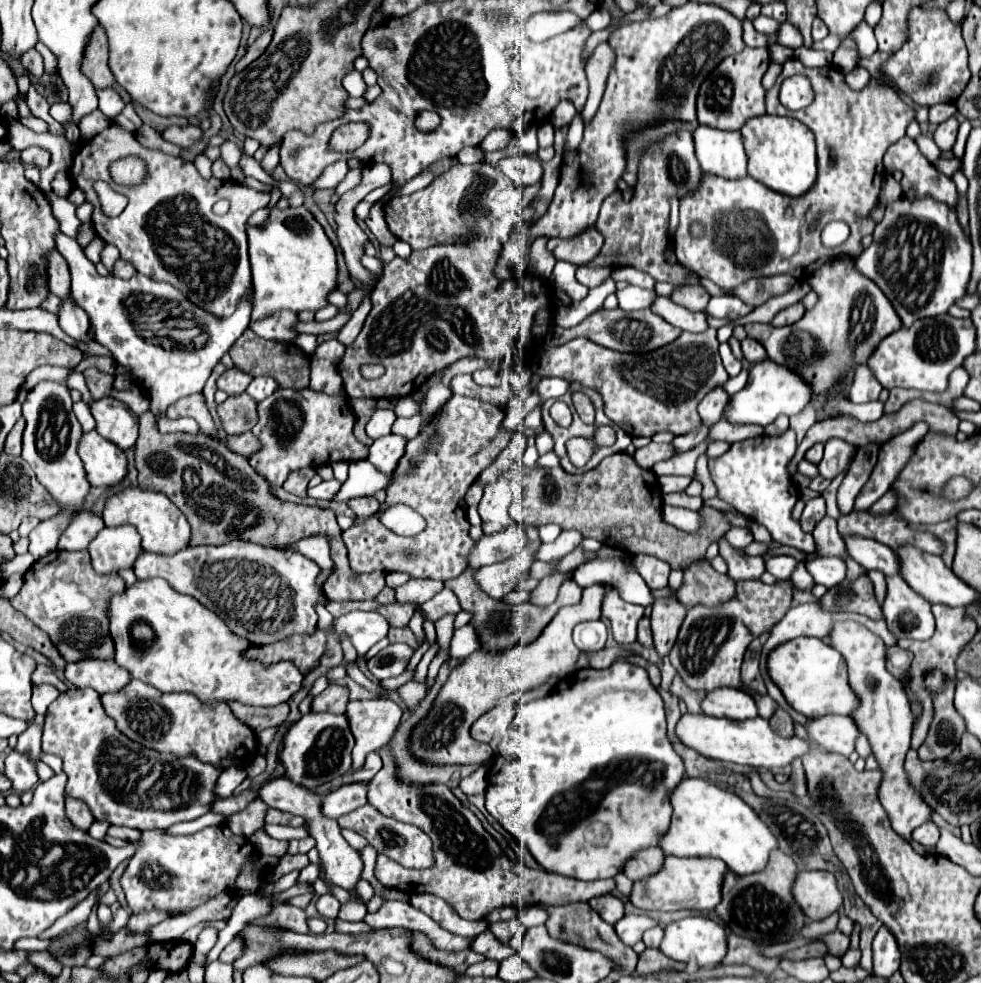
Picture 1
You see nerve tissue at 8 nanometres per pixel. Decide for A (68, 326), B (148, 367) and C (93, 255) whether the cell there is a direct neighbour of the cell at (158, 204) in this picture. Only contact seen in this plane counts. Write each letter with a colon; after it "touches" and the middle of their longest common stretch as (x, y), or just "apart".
A: apart
B: touches (189, 300)
C: touches (101, 237)

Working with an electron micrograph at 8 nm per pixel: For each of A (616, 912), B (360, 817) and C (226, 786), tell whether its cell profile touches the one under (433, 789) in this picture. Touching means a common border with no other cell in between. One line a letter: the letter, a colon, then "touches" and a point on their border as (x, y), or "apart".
A: touches (602, 895)
B: touches (413, 825)
C: apart

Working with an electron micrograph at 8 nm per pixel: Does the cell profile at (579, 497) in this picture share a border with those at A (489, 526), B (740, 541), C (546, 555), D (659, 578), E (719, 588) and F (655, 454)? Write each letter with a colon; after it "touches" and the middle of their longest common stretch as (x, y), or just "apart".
A: touches (498, 478)
B: touches (725, 533)
C: touches (575, 529)
D: touches (653, 556)
E: touches (693, 563)
F: touches (639, 464)

